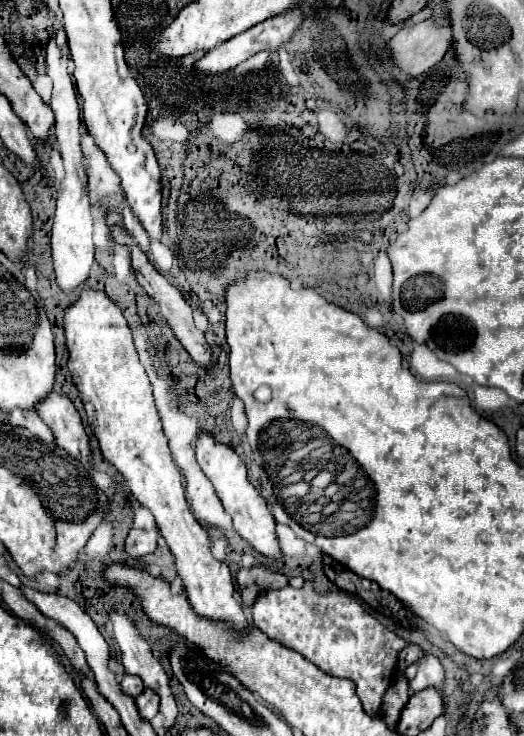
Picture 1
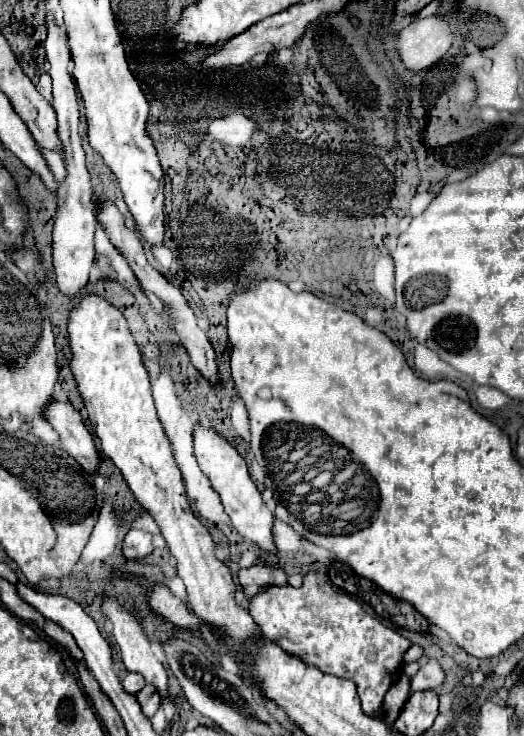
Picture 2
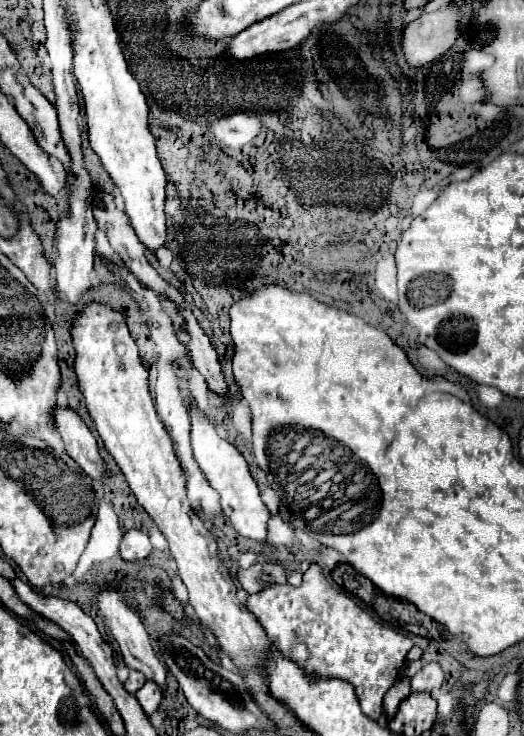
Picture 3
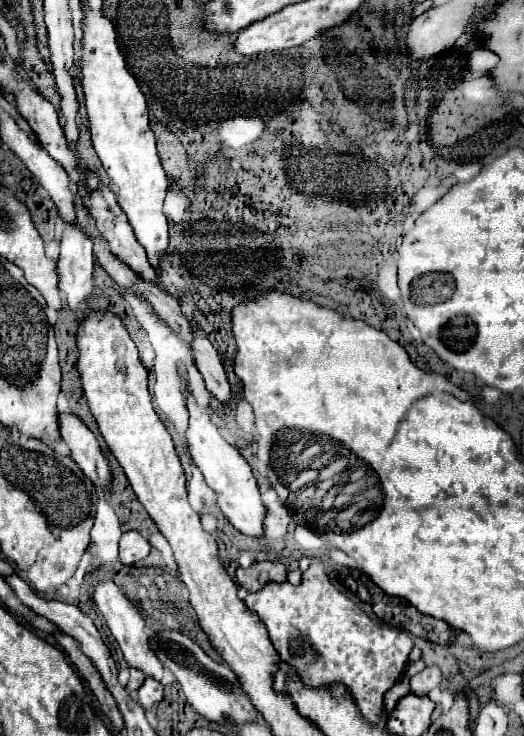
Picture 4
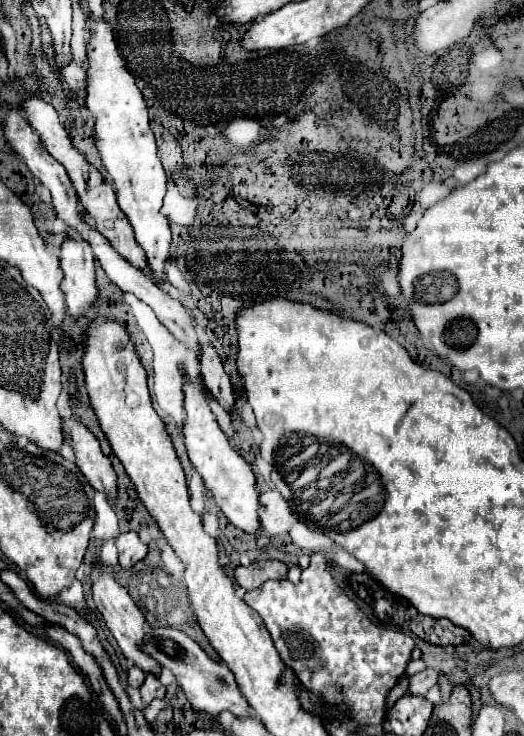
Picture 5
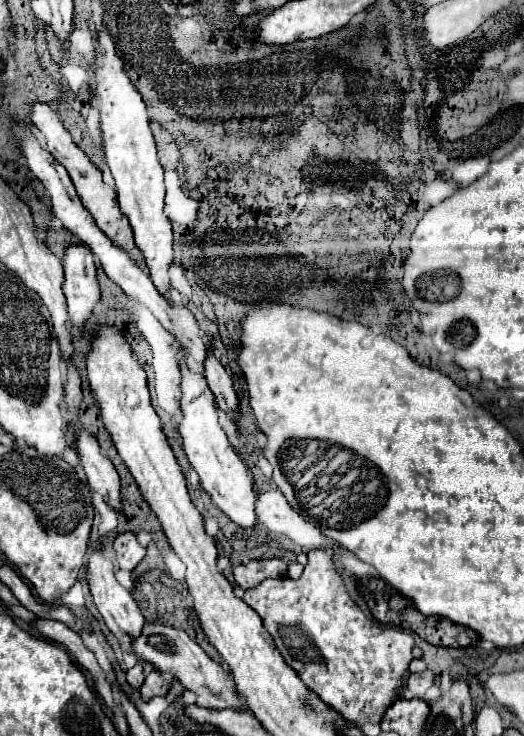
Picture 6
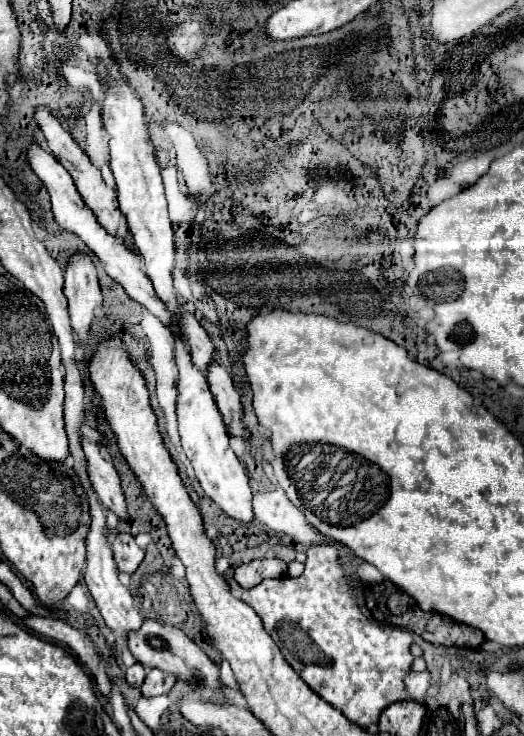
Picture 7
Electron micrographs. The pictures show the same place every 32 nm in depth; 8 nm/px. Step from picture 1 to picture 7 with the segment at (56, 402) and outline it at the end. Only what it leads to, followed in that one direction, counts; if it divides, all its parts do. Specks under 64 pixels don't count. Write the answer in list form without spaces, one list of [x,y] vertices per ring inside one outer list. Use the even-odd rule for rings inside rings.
[[[88,438],[82,440],[82,448],[88,460],[88,474],[90,482],[94,486],[94,492],[98,494],[100,502],[106,506],[106,510],[114,512],[120,520],[128,520],[126,510],[126,498],[120,486],[120,476],[110,460],[104,460],[100,446]]]

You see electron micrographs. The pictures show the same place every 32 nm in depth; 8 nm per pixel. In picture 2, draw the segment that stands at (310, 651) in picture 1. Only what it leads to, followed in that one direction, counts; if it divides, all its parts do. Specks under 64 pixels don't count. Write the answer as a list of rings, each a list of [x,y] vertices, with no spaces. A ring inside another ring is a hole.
[[[316,570],[304,576],[300,588],[288,584],[272,586],[252,596],[248,610],[270,642],[324,674],[352,680],[364,714],[374,718],[382,716],[382,698],[402,666],[404,652],[412,646],[408,638],[384,628],[356,600],[346,594],[336,594],[328,584],[322,584]]]

